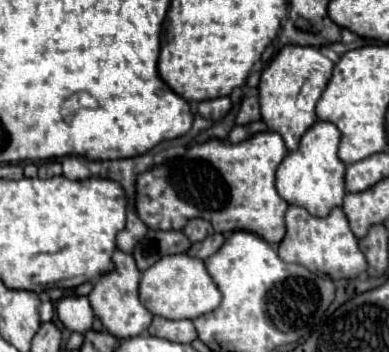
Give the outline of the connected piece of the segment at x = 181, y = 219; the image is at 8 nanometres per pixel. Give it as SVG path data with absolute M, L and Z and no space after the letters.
M266 131L266 133L256 133L250 139L242 143L228 143L220 139L210 139L202 145L190 147L182 157L170 159L162 165L152 167L150 171L142 173L138 177L138 195L136 195L136 207L138 207L138 217L150 227L150 229L182 229L186 221L194 217L202 217L212 223L216 233L232 233L238 229L252 231L260 235L264 241L276 245L284 239L286 235L286 225L284 225L284 213L288 209L288 203L278 195L276 191L276 169L286 157L288 149L278 133Z

